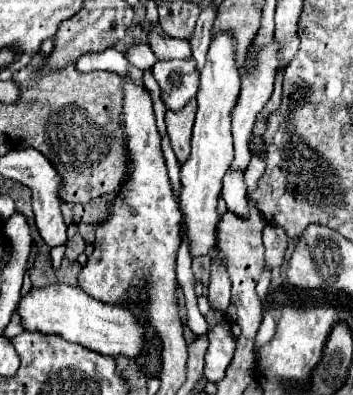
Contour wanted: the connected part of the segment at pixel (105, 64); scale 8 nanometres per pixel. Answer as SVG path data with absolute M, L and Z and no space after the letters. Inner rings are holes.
M106 48L102 52L82 54L78 58L78 70L92 72L92 70L112 70L120 76L129 76L137 85L143 85L143 72L132 66L122 52L116 48Z

